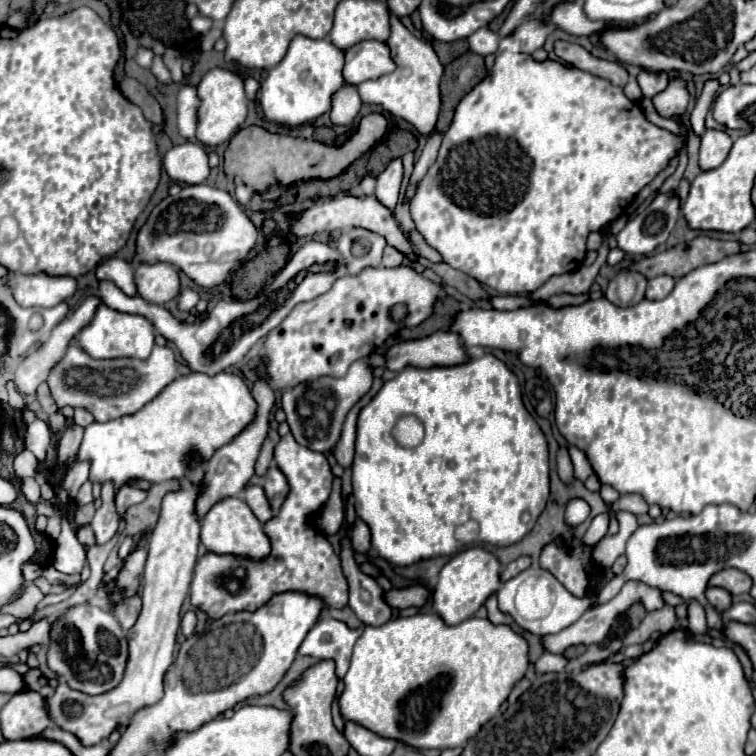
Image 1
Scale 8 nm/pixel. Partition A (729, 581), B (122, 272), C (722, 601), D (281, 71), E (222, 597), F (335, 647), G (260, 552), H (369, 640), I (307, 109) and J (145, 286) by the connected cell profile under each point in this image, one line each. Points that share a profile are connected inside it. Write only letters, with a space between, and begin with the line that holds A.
A
B
C
D I
E
F
G
H
J

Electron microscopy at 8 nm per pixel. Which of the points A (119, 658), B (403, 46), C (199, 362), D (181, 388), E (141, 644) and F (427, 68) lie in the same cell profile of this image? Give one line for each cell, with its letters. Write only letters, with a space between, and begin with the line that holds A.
A
B F
C
D
E

